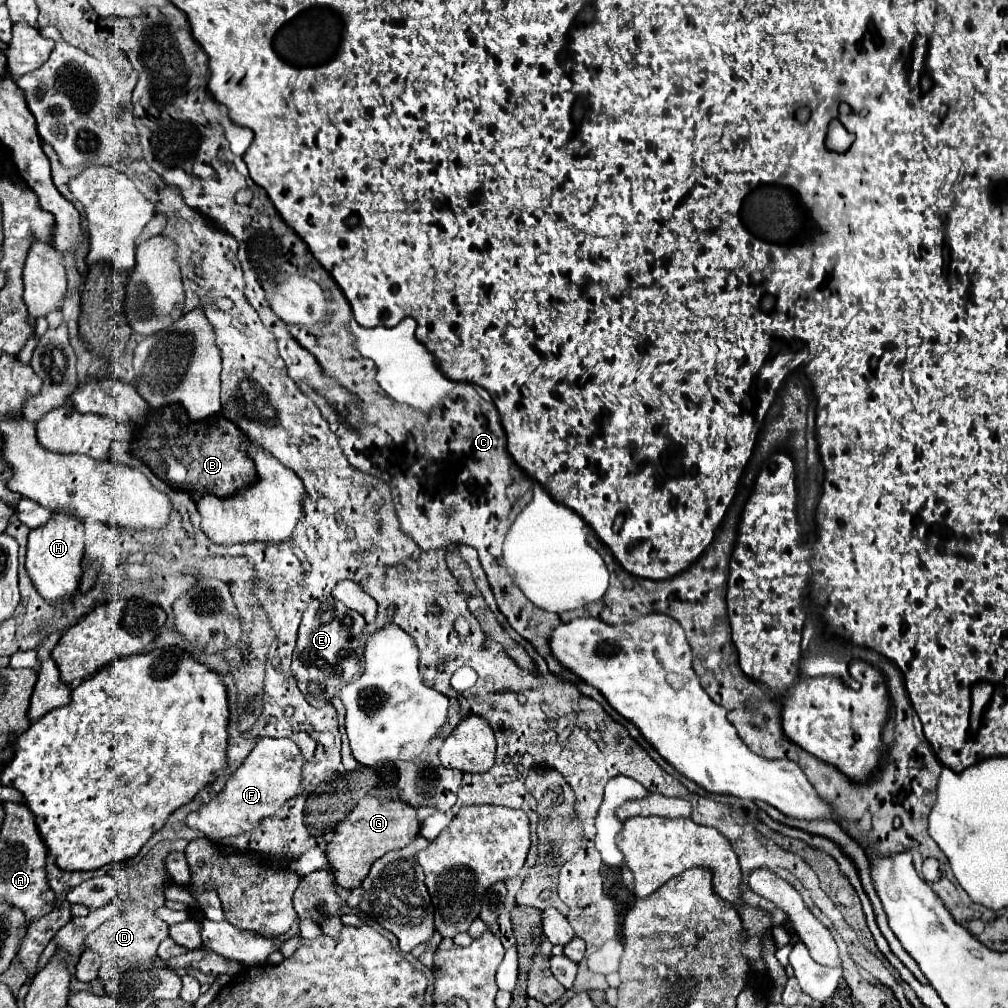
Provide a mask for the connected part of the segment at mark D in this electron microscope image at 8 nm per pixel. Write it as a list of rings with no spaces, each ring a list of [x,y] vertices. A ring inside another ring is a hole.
[[[175,839],[175,841],[159,841],[139,863],[111,869],[109,875],[115,877],[119,891],[115,895],[115,903],[121,905],[121,915],[109,919],[103,923],[93,935],[89,935],[87,945],[91,951],[99,953],[101,957],[101,969],[99,969],[99,979],[115,979],[129,967],[139,967],[139,965],[163,965],[157,961],[157,947],[159,943],[169,935],[169,925],[159,921],[155,917],[155,909],[163,907],[165,903],[165,887],[167,883],[171,885],[171,877],[167,875],[165,869],[165,859],[171,851],[185,851],[187,839]]]

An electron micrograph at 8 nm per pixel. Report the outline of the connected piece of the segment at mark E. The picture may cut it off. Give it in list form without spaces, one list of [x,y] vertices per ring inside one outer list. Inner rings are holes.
[[[333,597],[315,599],[305,609],[303,621],[299,625],[299,639],[293,651],[291,669],[309,705],[323,707],[331,703],[331,699],[339,693],[339,689],[345,683],[349,683],[349,679],[361,673],[357,649],[359,649],[359,639],[363,635],[363,627],[365,619]]]

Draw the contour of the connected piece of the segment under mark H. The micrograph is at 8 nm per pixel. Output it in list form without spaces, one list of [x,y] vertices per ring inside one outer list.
[[[53,513],[47,527],[39,527],[29,533],[25,569],[33,587],[47,603],[61,603],[73,599],[81,579],[81,557],[83,557],[83,523],[67,517],[65,513]]]

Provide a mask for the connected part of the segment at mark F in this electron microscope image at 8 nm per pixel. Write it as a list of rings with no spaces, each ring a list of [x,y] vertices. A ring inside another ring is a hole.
[[[259,739],[241,767],[227,779],[223,791],[219,791],[207,805],[187,815],[187,827],[201,831],[211,841],[221,841],[225,837],[241,835],[255,829],[261,819],[275,815],[287,799],[299,793],[301,767],[301,751],[291,739]]]

